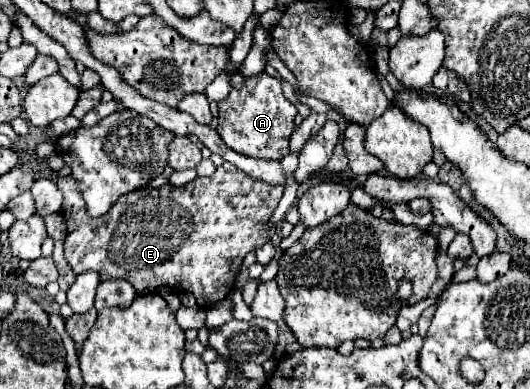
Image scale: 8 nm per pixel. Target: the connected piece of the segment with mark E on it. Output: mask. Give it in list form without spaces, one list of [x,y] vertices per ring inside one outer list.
[[[222,166],[216,168],[212,176],[198,176],[196,180],[174,188],[164,184],[156,190],[134,190],[118,198],[118,202],[102,216],[92,218],[86,210],[86,202],[78,190],[78,182],[72,176],[60,176],[54,172],[58,188],[64,192],[62,214],[66,220],[66,240],[64,256],[72,266],[74,274],[94,270],[102,280],[128,280],[136,290],[148,290],[156,286],[168,286],[176,290],[188,290],[194,294],[200,308],[210,308],[212,304],[224,300],[236,284],[236,274],[242,266],[244,256],[270,240],[270,234],[258,220],[268,220],[278,206],[284,188],[270,186],[266,182],[254,182],[246,178],[242,170],[226,172]]]

